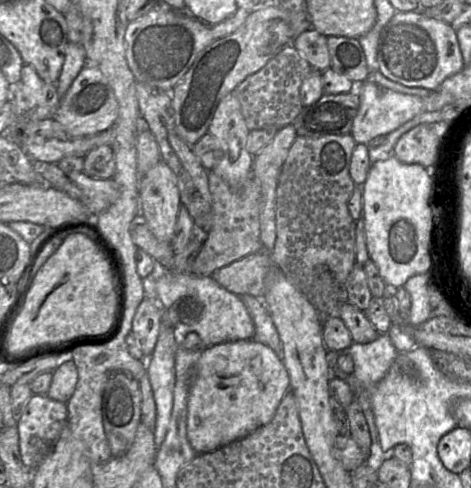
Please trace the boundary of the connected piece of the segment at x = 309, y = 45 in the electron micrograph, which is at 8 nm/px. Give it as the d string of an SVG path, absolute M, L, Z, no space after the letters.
M317 30L301 33L292 44L314 70L323 72L331 67L327 37Z

